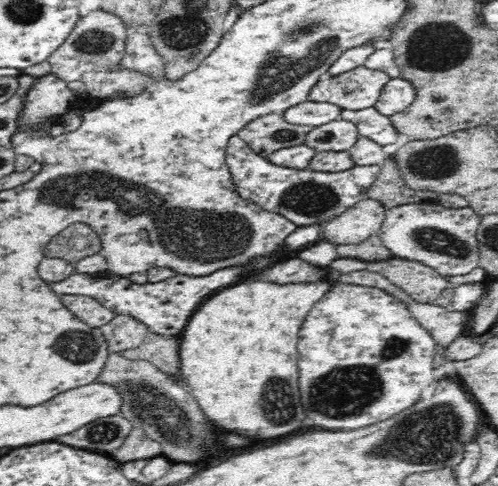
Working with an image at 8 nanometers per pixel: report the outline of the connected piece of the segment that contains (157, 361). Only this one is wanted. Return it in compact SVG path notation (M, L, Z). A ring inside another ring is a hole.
M149 332L140 346L123 350L121 355L126 359L150 362L162 373L179 377L181 364L178 346L178 337L166 337Z

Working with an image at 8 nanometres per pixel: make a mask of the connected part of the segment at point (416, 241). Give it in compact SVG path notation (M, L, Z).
M422 199L387 208L378 234L391 256L424 263L445 277L464 276L480 267L476 238L480 219L469 206L446 208L436 201Z

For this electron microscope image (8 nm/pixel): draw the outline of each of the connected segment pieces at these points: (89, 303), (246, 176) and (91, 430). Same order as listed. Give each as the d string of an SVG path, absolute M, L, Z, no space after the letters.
M60 295L60 298L72 314L92 328L101 328L117 315L114 311L104 308L98 300L90 296Z
M238 134L230 136L225 160L240 198L255 202L265 211L278 213L298 227L322 224L353 207L363 199L381 171L381 164L354 166L342 172L281 167L256 154Z
M108 416L86 424L73 434L60 436L56 442L108 455L109 452L120 448L132 432L132 425L134 424L122 416Z

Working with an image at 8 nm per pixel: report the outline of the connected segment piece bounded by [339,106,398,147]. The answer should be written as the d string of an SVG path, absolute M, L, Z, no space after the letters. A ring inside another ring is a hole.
M375 106L362 110L341 110L339 118L353 122L360 137L369 138L381 147L395 142L398 135L389 116L378 112Z

